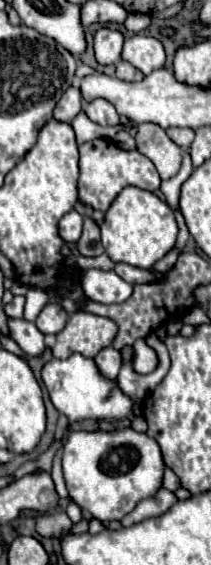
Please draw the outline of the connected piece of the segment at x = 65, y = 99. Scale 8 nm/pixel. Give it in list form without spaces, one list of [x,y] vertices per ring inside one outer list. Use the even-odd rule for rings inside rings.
[[[70,87],[58,101],[58,105],[54,109],[54,119],[70,123],[80,111],[82,111],[82,93],[78,87]]]

